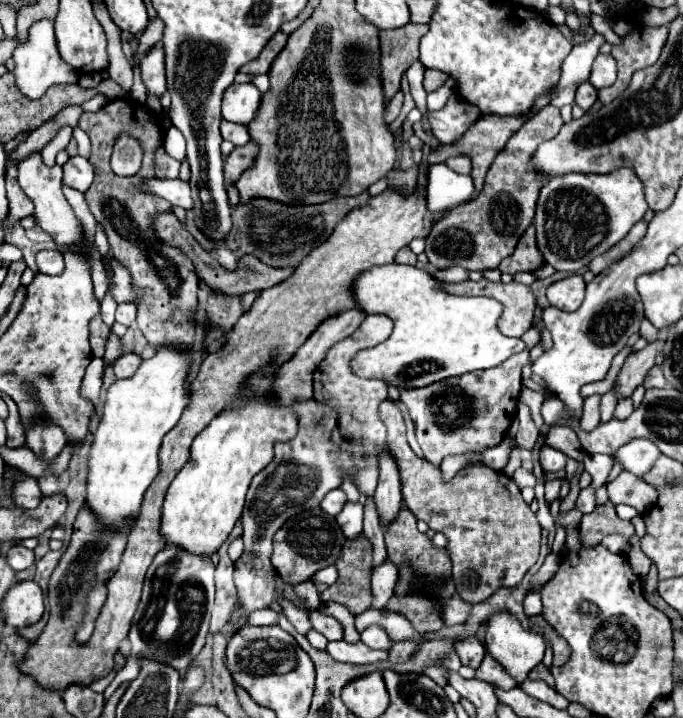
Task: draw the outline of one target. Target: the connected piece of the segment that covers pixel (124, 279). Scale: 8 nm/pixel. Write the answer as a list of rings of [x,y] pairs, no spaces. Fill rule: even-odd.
[[[108,257],[110,263],[110,271],[112,271],[112,297],[116,299],[116,303],[136,303],[138,295],[136,295],[136,287],[132,285],[132,277],[130,271],[118,263],[114,257]]]

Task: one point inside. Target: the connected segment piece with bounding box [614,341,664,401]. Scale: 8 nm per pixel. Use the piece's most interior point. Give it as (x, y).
(634, 370)

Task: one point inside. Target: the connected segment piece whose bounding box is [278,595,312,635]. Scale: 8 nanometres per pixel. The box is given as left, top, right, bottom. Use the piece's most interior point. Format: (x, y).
(297, 617)

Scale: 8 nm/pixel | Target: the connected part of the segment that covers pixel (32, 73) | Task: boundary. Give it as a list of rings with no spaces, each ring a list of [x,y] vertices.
[[[42,19],[38,23],[34,23],[30,27],[30,37],[28,43],[18,45],[14,49],[14,77],[16,77],[16,87],[20,89],[20,93],[26,99],[40,99],[50,85],[58,85],[58,83],[76,83],[78,81],[78,73],[74,71],[74,67],[70,67],[68,63],[64,63],[58,55],[58,47],[56,47],[56,39],[54,39],[54,21]]]

